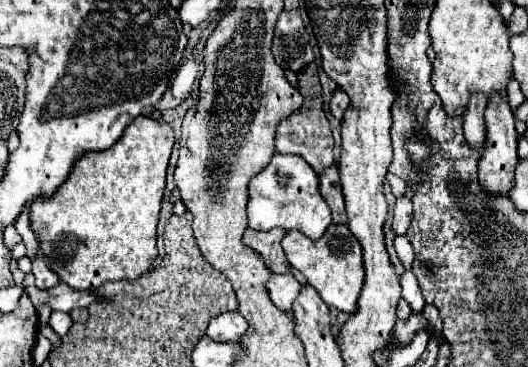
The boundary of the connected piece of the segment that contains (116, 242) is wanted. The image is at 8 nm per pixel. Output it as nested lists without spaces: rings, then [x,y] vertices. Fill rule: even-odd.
[[[140,115],[130,123],[114,147],[88,153],[78,159],[70,177],[50,199],[38,199],[30,205],[30,225],[38,235],[42,255],[48,267],[70,287],[94,291],[104,281],[134,281],[156,257],[156,225],[160,201],[166,185],[166,167],[174,145],[174,131],[166,121],[154,121]]]

